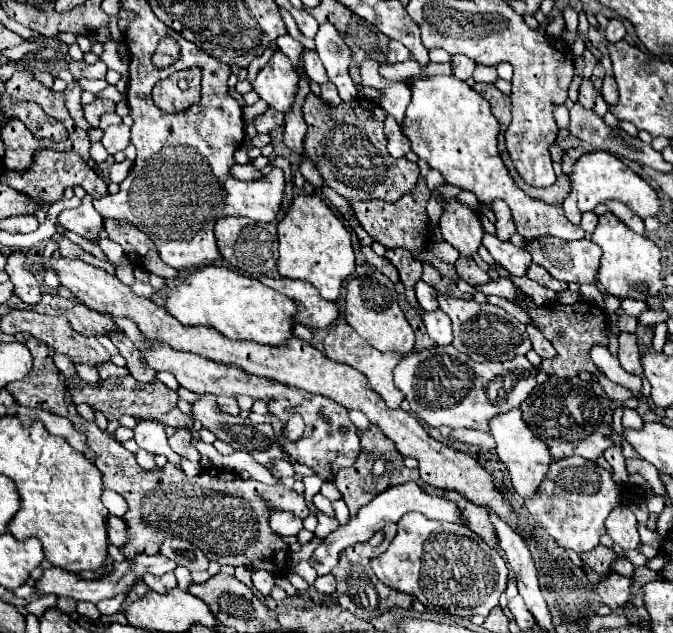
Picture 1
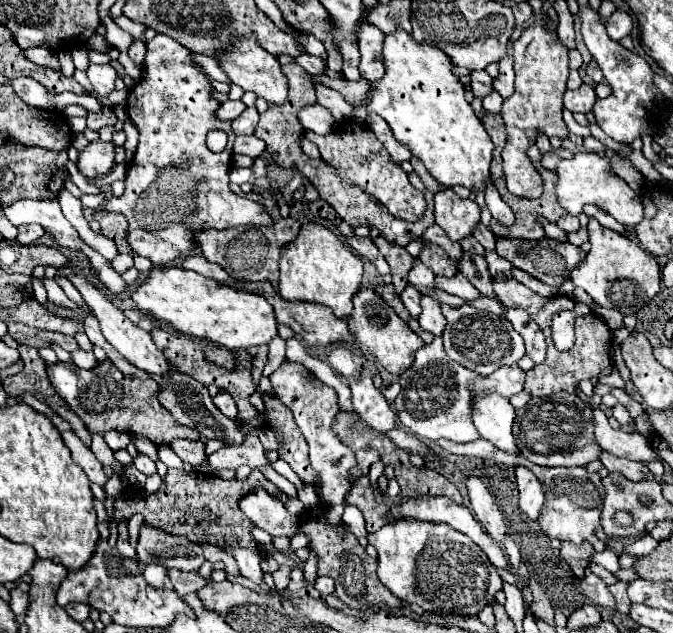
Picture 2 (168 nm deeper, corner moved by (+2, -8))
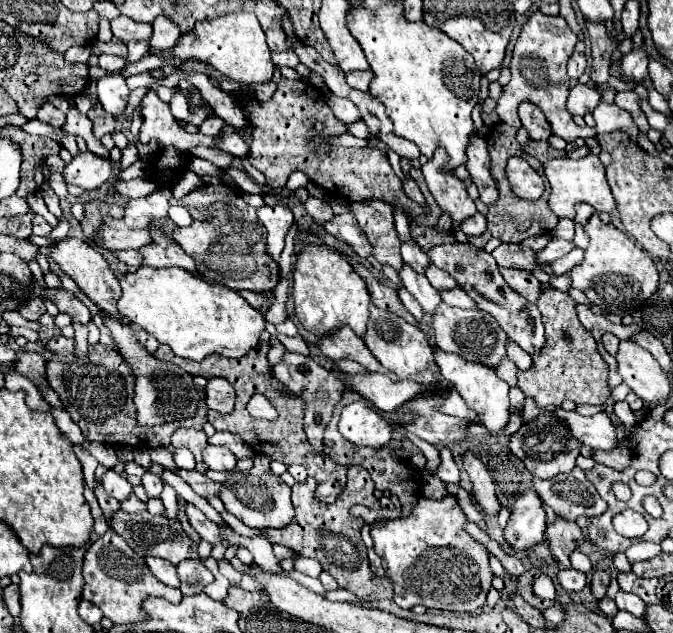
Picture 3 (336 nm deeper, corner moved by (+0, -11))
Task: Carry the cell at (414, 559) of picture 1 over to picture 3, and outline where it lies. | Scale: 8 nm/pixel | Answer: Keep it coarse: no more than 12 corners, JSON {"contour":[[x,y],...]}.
{"contour":[[420,495],[372,527],[412,609],[472,613],[492,585],[488,549],[456,497]]}

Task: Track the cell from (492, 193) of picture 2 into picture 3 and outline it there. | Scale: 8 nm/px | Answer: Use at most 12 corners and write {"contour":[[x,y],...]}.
{"contour":[[472,133],[466,169],[490,205],[498,199],[486,141]]}

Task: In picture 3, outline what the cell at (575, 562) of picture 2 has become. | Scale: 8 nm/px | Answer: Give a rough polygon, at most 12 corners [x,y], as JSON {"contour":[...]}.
{"contour":[[560,519],[546,525],[552,555],[570,567],[570,553],[584,535],[572,521]]}

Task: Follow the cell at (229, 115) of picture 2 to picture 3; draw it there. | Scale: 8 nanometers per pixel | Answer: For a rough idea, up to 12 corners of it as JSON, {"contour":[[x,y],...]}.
{"contour":[[210,117],[200,125],[200,133],[216,137],[224,123],[220,117]]}

